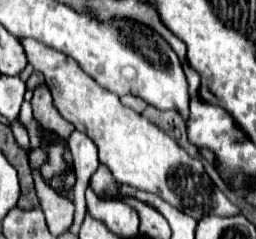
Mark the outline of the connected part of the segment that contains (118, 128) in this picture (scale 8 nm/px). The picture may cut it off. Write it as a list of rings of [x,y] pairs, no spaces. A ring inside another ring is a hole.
[[[20,38],[20,44],[24,46],[28,62],[34,66],[34,70],[44,74],[56,110],[62,114],[62,118],[72,122],[76,130],[88,134],[98,148],[100,164],[112,172],[116,182],[158,194],[162,200],[196,220],[200,220],[204,214],[216,212],[218,216],[240,214],[240,210],[218,188],[214,192],[212,180],[204,172],[204,166],[198,158],[190,158],[178,146],[178,142],[174,142],[156,124],[150,124],[150,120],[146,120],[142,114],[124,106],[114,92],[98,86],[96,82],[92,86],[92,78],[76,60],[34,38]]]

